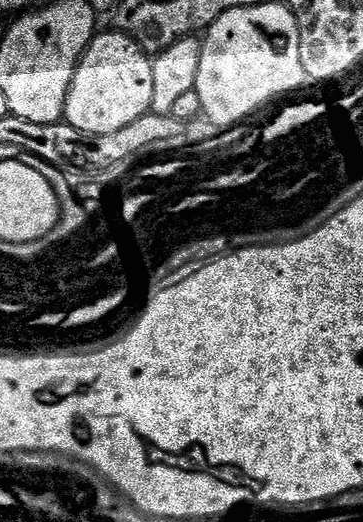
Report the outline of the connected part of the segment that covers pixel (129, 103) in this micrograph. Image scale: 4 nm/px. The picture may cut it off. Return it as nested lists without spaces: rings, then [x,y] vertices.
[[[113,29],[103,35],[97,34],[78,60],[76,72],[70,81],[70,89],[64,106],[64,119],[74,125],[74,129],[82,129],[82,133],[114,133],[130,125],[130,121],[138,121],[138,117],[149,114],[154,97],[154,69],[152,59],[141,49],[135,39],[119,29]]]

